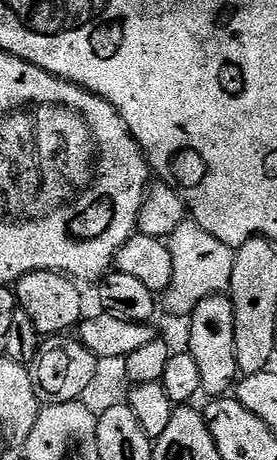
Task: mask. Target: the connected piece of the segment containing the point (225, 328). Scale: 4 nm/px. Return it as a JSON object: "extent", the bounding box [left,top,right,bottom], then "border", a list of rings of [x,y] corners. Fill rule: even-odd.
{"extent":[188,293,239,399],"border":[[[217,293],[204,299],[188,318],[190,324],[190,345],[188,352],[196,359],[196,367],[200,367],[200,383],[202,393],[214,399],[235,388],[239,380],[238,364],[236,363],[236,315],[234,305],[229,296]]]}

